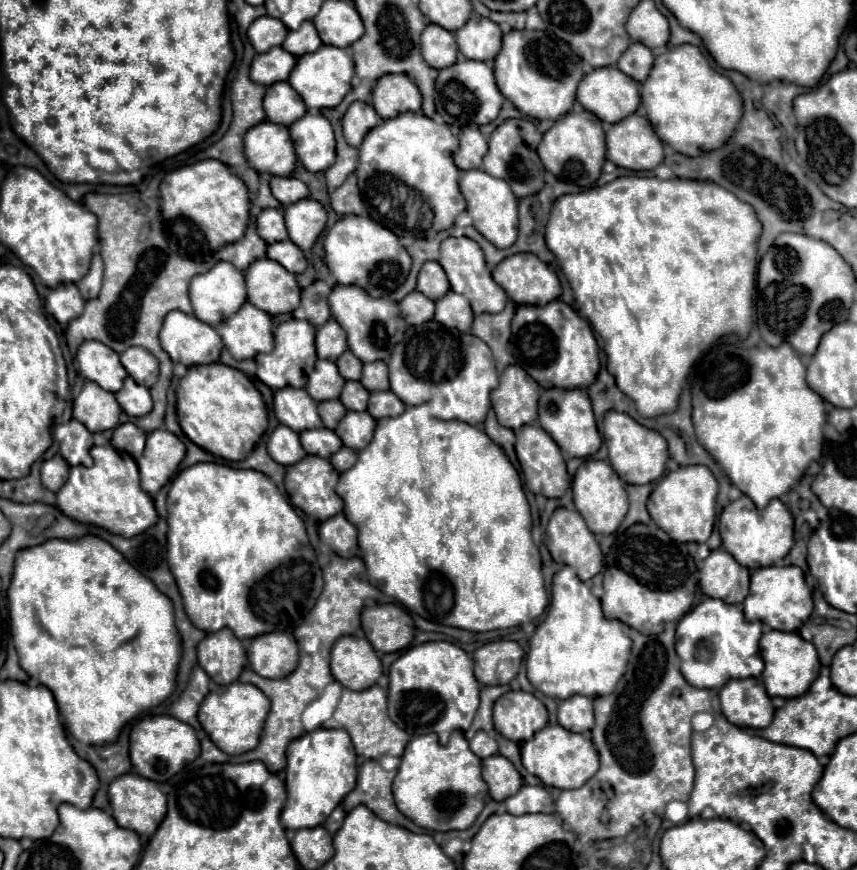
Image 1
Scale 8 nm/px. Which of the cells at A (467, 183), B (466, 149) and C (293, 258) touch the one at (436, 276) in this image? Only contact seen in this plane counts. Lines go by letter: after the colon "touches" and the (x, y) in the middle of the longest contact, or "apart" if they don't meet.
A: apart
B: apart
C: apart

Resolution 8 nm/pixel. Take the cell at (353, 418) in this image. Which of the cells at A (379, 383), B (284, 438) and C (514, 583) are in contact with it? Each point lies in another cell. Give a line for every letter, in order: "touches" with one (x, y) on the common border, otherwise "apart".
A: apart
B: apart
C: touches (371, 438)

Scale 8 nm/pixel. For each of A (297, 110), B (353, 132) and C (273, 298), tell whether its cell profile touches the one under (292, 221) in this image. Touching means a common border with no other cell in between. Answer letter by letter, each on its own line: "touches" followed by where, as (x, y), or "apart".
A: apart
B: apart
C: apart

